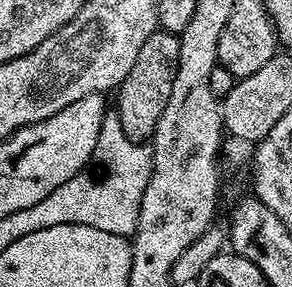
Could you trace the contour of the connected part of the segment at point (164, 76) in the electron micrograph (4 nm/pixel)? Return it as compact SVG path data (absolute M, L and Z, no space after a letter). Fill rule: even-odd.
M157 31L149 35L137 55L137 63L133 63L129 75L125 75L125 79L119 84L117 116L129 139L143 143L154 138L157 123L161 123L161 115L165 111L165 103L169 103L169 94L173 92L173 78L177 76L178 50L179 38L176 34Z

